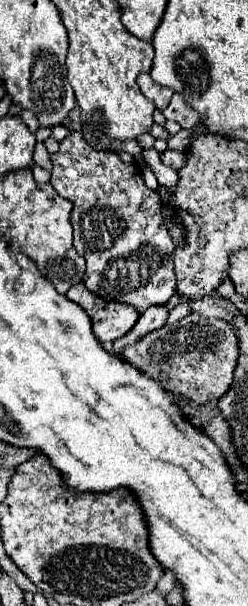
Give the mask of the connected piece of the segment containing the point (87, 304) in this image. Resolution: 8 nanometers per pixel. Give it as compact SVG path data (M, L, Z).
M81 282L77 286L71 286L65 294L69 300L77 302L91 318L93 322L93 334L101 344L109 344L121 336L125 336L141 316L133 306L121 304L121 302L105 302L103 298L95 296L87 290L87 286Z

